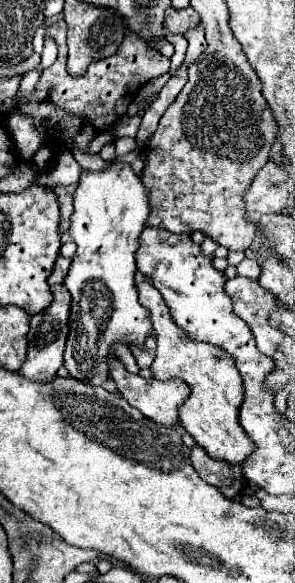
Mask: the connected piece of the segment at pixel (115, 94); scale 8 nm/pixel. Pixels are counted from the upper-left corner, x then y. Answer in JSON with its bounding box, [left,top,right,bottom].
[23,20,169,168]

